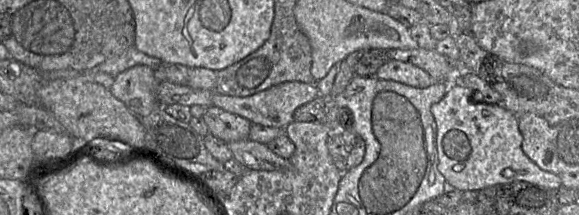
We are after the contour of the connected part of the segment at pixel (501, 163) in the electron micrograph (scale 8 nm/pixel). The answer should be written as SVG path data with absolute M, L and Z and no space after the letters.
M451 83L445 96L431 106L437 135L437 168L459 191L480 191L513 181L525 181L545 189L557 189L562 181L556 174L537 166L522 149L518 116L502 104L478 103L474 92L461 83Z

